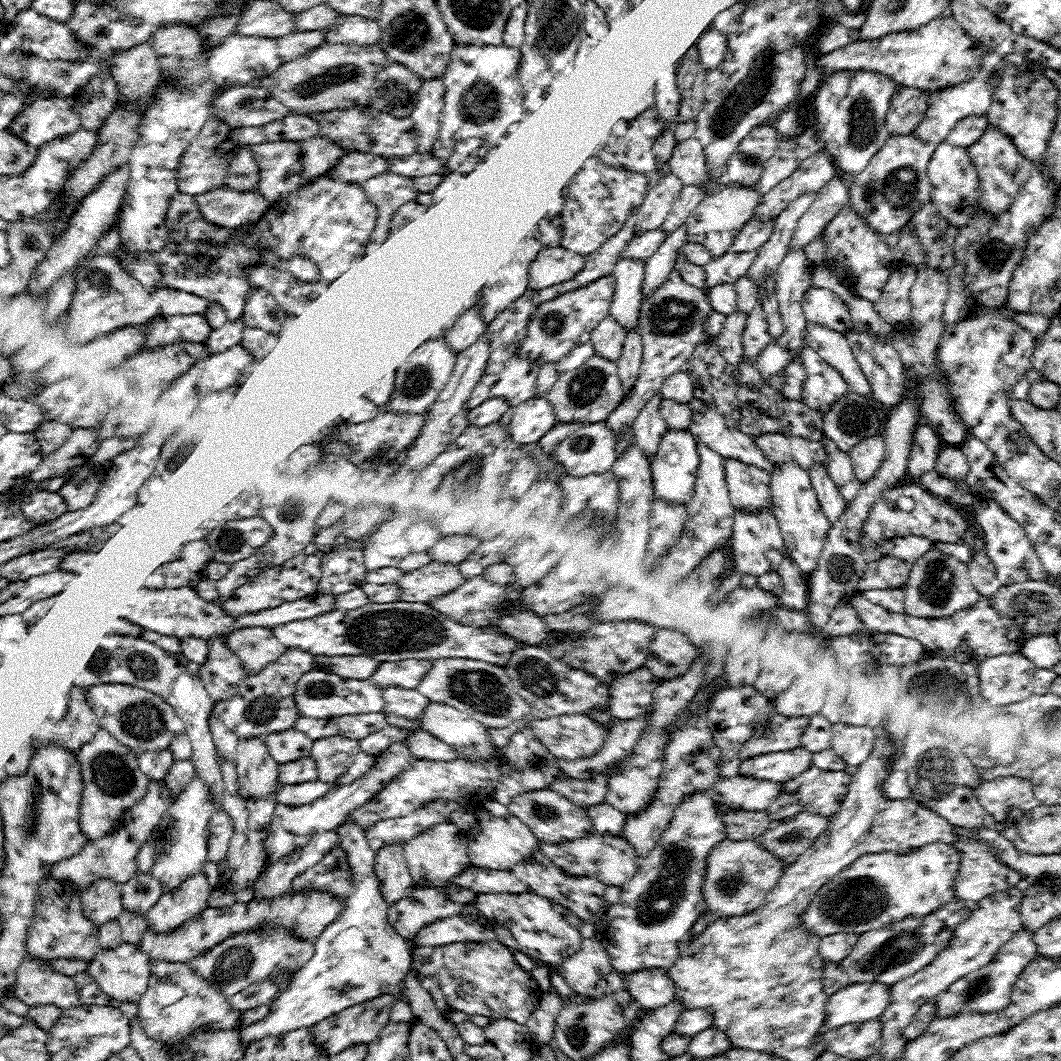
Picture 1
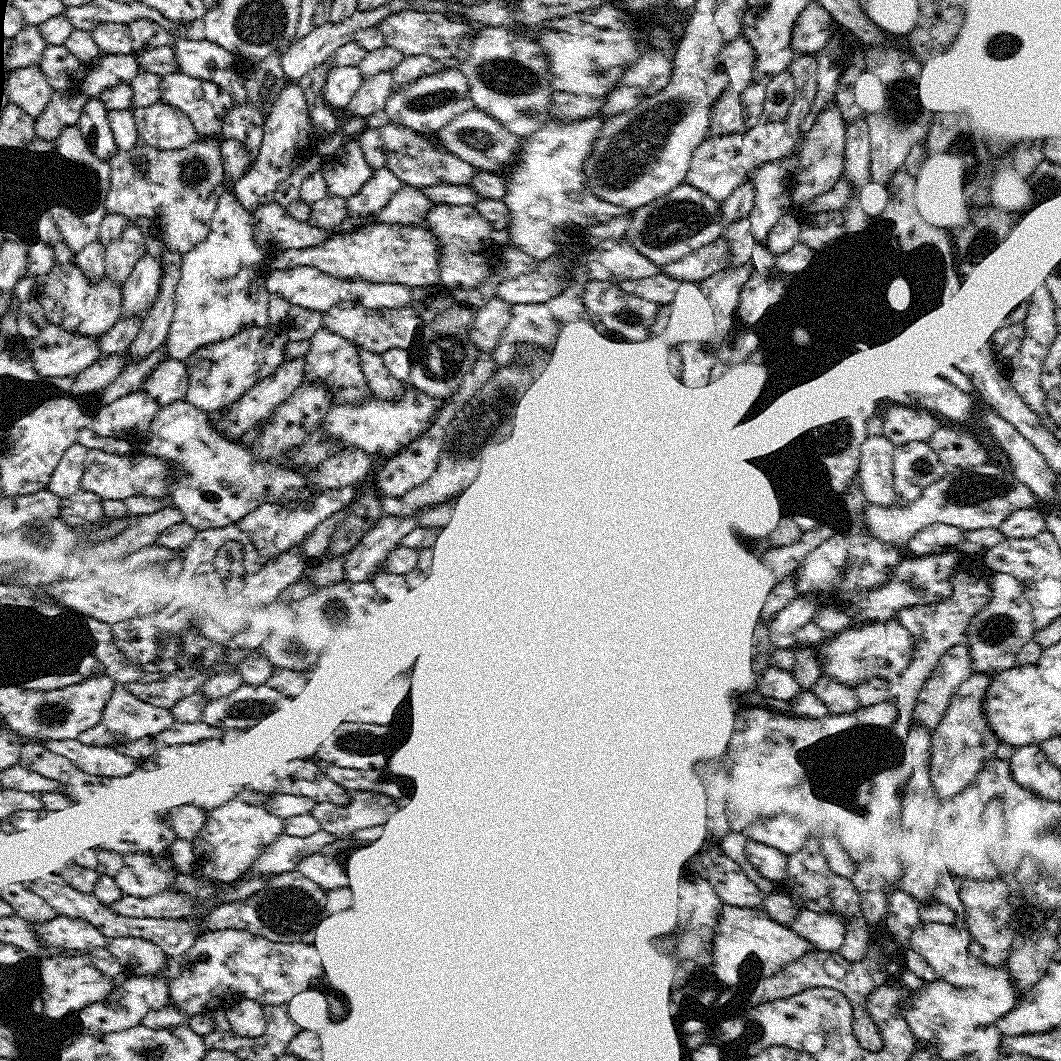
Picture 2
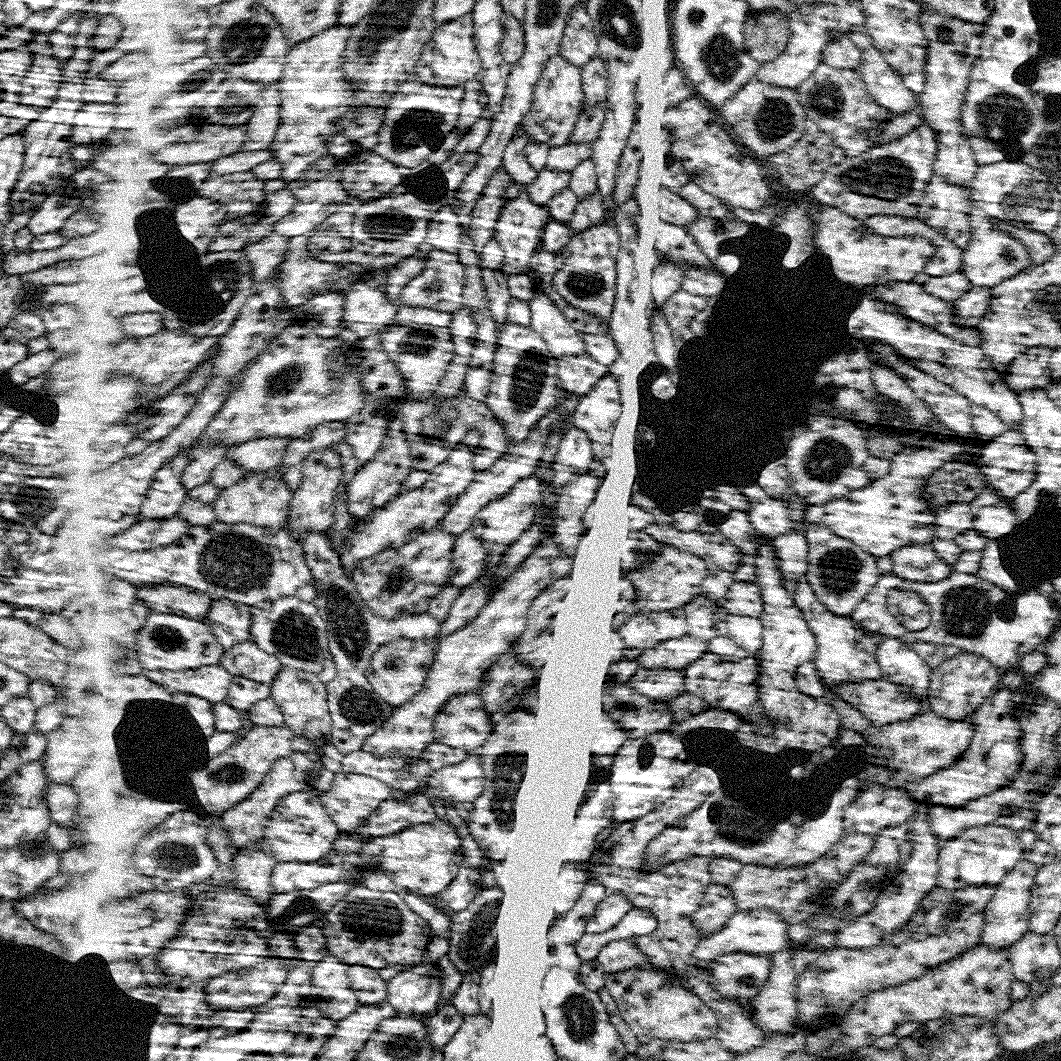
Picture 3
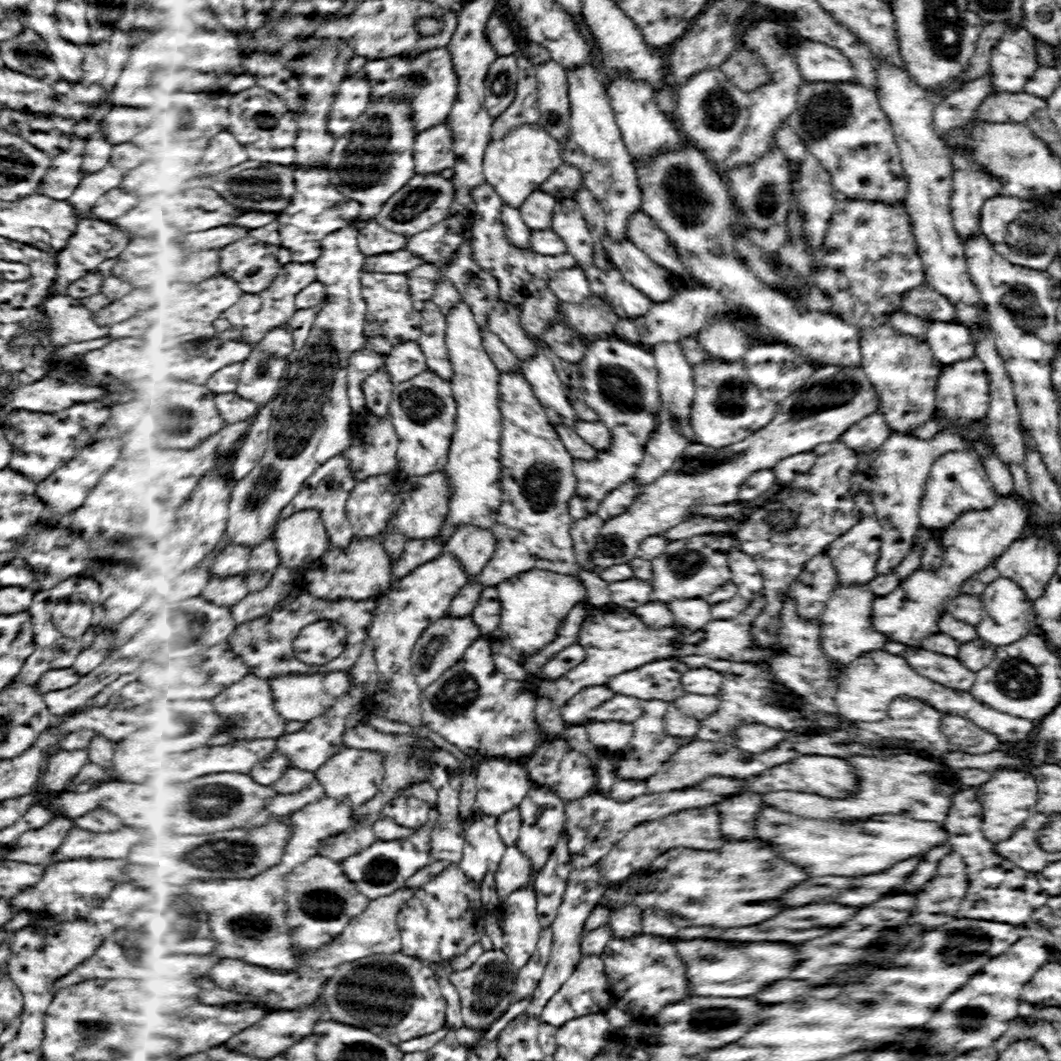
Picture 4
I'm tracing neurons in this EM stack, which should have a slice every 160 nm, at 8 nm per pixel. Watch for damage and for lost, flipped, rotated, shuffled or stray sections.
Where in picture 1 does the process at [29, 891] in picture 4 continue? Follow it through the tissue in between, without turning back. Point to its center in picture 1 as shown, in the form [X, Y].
[256, 770]

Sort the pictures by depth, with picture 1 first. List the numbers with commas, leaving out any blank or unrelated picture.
1, 3, 2, 4

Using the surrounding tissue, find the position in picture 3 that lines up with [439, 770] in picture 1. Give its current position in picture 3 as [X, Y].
[288, 734]

